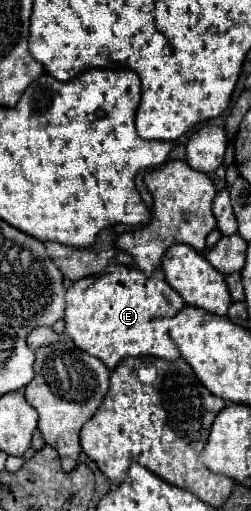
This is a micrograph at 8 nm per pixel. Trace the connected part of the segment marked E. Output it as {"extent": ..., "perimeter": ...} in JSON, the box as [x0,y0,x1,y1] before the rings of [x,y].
{"extent":[65,264,185,370],"perimeter":[[[113,264],[113,269],[99,276],[73,282],[65,298],[65,332],[83,352],[99,358],[109,370],[129,356],[157,356],[163,360],[181,356],[169,338],[169,320],[185,306],[185,300],[167,284],[161,268],[145,276],[141,270]]]}

